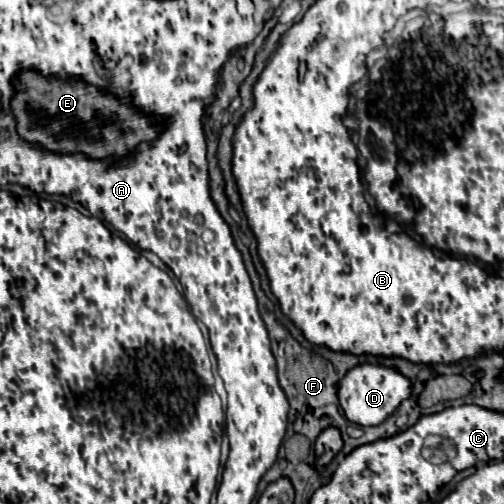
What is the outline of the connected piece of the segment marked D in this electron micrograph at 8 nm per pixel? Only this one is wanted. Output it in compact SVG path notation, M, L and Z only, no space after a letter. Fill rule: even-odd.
M362 364L352 368L344 380L340 382L340 406L346 414L346 418L360 426L378 426L382 424L402 400L406 400L412 394L412 384L402 374L398 374L392 368L384 368L378 364Z

